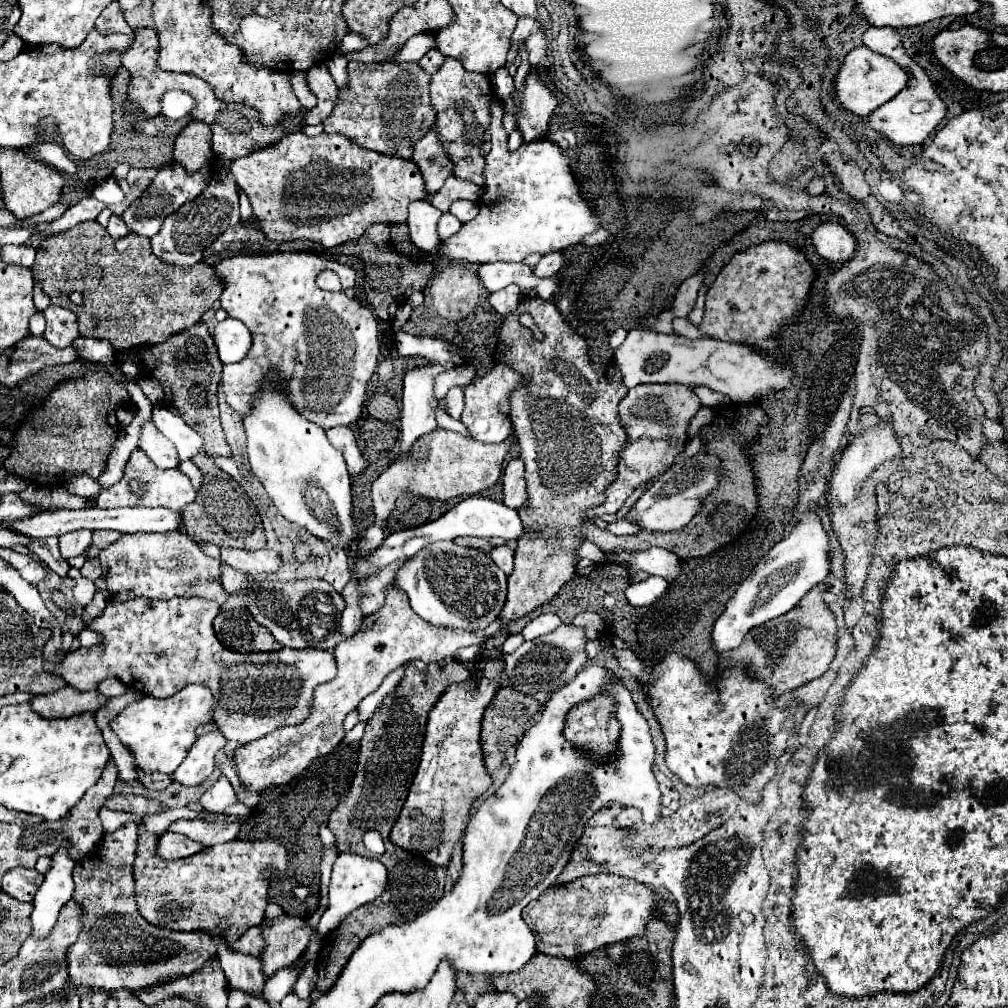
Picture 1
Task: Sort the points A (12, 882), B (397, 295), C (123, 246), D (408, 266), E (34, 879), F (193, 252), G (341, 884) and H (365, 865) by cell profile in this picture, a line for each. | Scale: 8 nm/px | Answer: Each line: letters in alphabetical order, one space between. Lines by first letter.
A E
B D
C
F
G H

